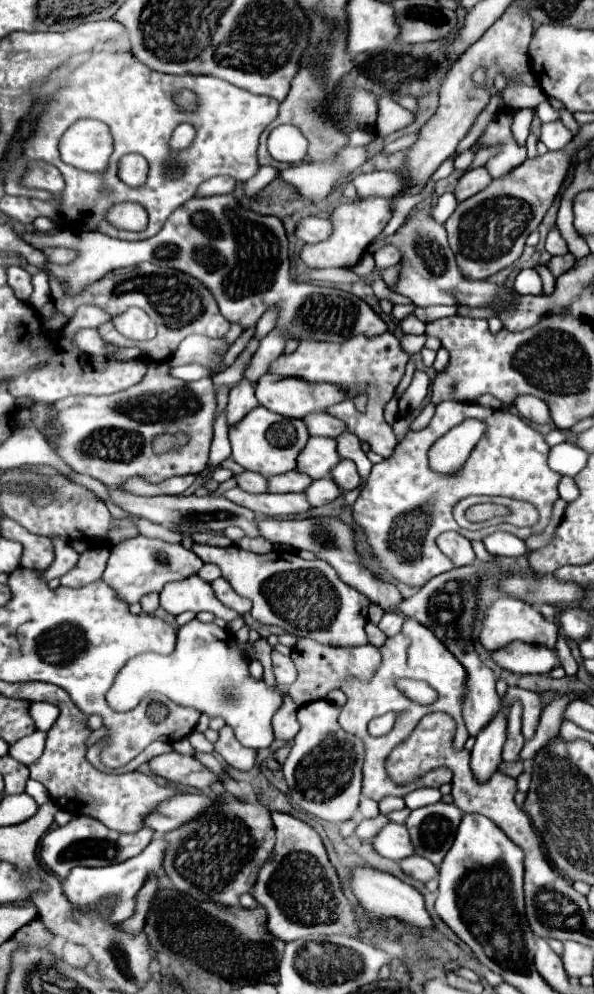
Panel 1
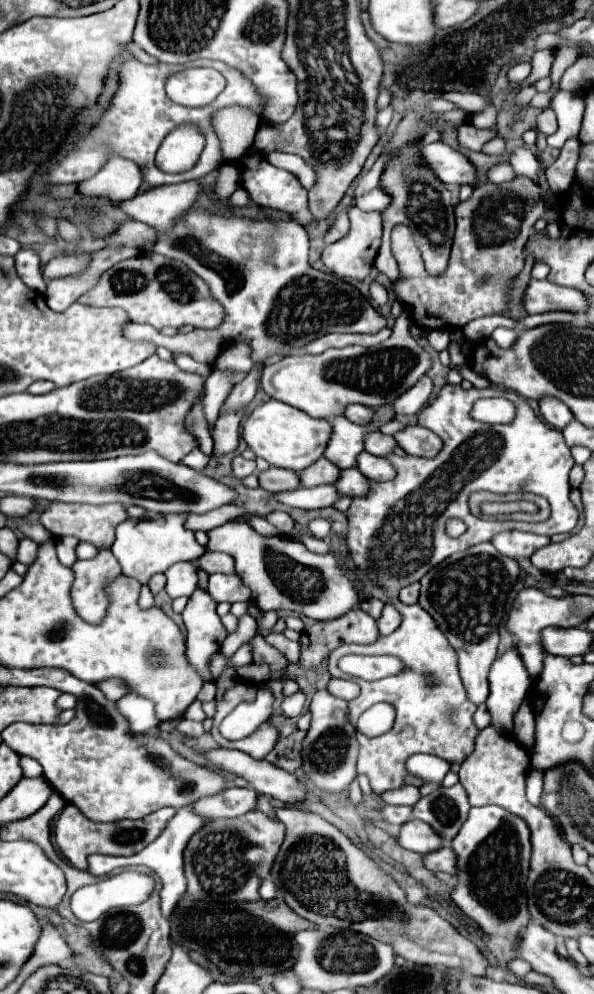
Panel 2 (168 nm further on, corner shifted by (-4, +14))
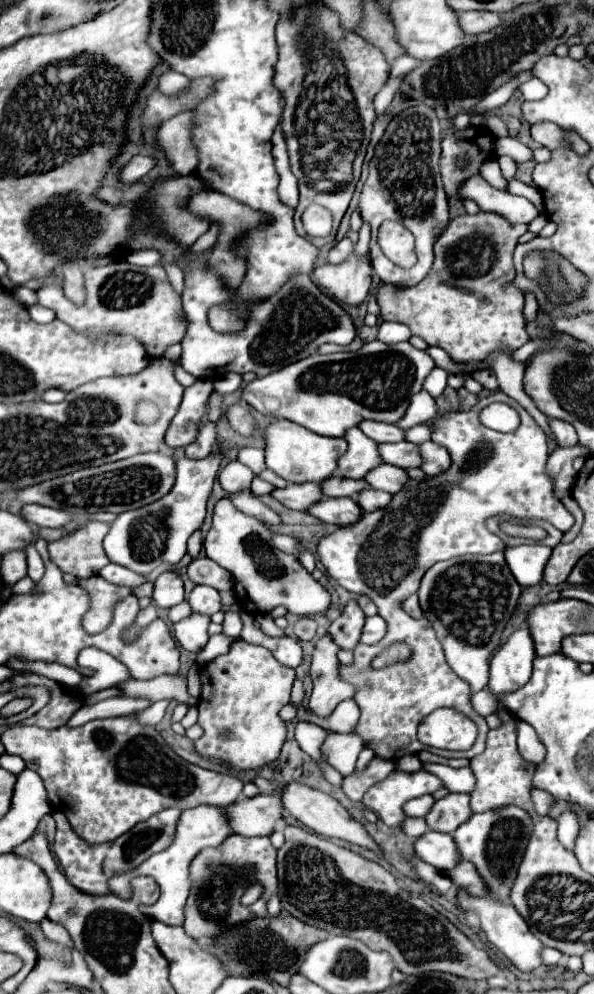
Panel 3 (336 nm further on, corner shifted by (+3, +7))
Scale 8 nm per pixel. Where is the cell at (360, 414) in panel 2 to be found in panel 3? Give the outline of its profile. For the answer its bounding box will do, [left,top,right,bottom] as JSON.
[359,422,405,444]

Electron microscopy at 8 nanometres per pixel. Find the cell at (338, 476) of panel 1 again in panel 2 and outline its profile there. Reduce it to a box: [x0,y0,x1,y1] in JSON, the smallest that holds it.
[356,453,394,481]

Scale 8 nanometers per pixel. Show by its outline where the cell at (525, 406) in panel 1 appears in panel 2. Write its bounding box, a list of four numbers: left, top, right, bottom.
[538,397,574,429]

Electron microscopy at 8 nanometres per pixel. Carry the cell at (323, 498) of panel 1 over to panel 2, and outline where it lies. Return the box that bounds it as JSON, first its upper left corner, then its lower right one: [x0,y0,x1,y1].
[334,467,368,497]

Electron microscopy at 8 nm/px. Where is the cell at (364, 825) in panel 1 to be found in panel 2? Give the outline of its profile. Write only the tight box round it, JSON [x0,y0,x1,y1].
[378,805,412,825]

